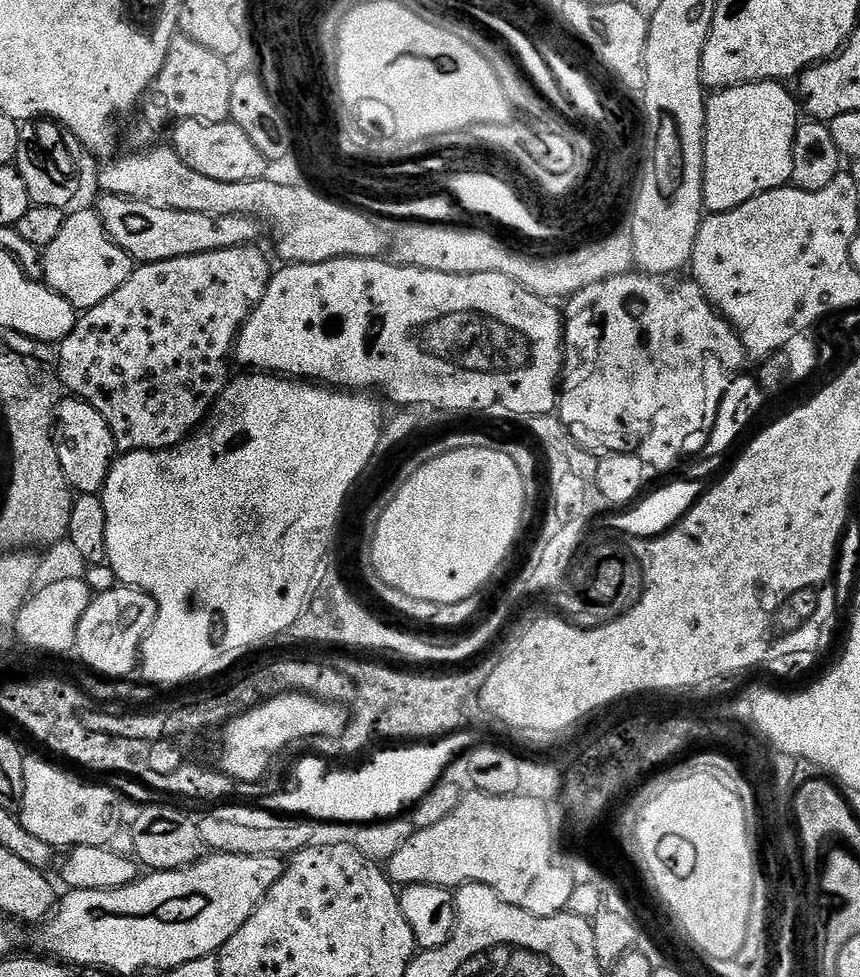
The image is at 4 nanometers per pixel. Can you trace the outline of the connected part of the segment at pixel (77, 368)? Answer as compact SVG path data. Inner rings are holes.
M249 246L247 248L231 248L230 250L214 250L206 254L194 254L186 258L170 258L159 260L153 264L141 263L133 267L130 278L110 294L98 306L87 309L77 319L74 330L66 339L58 344L58 380L65 389L69 388L71 395L77 400L85 400L110 426L110 430L116 439L116 447L121 453L126 452L161 452L163 448L175 448L177 444L188 439L193 431L199 429L204 421L208 419L212 405L215 404L220 393L224 391L229 383L230 375L224 369L224 351L229 351L234 337L240 327L248 320L248 316L262 302L262 298L268 289L268 281L272 279L273 269L268 269L268 260L259 252L259 247Z

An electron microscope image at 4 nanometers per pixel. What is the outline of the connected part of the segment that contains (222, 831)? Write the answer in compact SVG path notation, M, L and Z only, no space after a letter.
M225 803L213 807L204 817L199 817L200 836L205 845L213 853L229 852L230 854L270 854L281 858L291 858L304 848L314 846L342 846L348 840L354 840L354 826L347 824L330 824L326 820L301 819L299 822L285 821L279 815L273 814L263 807L243 808L240 804Z

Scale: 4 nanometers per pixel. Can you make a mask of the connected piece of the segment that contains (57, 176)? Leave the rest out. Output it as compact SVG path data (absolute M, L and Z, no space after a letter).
M40 118L21 127L14 167L22 182L26 182L32 204L67 209L68 203L79 194L80 160L76 157L75 147L68 129L51 118Z

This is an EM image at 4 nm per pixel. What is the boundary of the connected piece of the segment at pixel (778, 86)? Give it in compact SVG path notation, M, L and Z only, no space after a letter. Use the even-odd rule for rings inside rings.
M762 80L755 84L737 84L730 88L722 88L707 97L704 110L704 206L709 213L729 212L746 202L750 202L750 198L761 196L763 192L769 192L775 188L785 187L791 181L792 147L794 146L794 138L798 127L798 119L796 120L796 104L798 108L798 100L797 97L795 100L784 88L787 87L783 83Z

